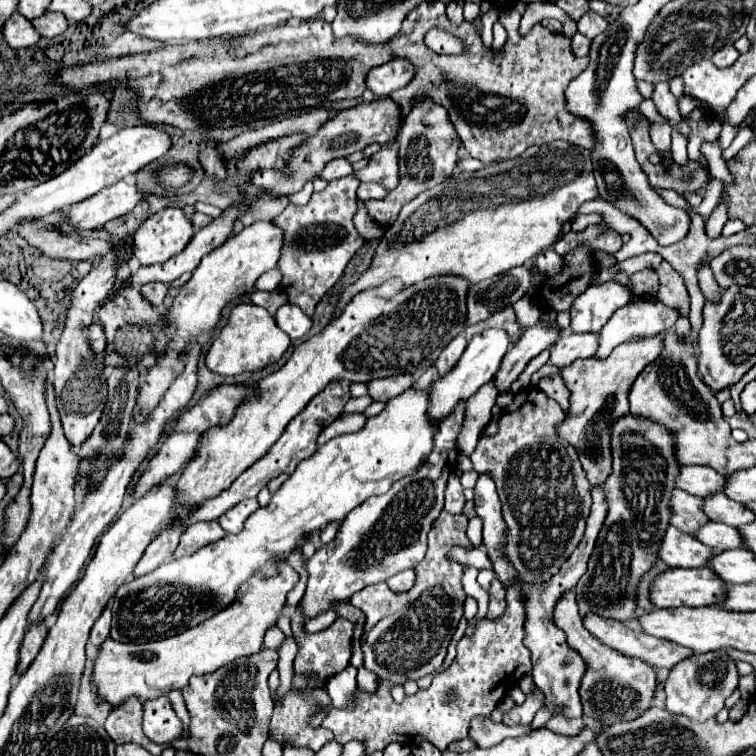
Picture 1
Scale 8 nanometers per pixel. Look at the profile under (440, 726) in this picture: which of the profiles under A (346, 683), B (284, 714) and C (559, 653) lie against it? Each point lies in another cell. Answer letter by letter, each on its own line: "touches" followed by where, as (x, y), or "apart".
A: touches (348, 709)
B: touches (328, 729)
C: touches (524, 630)

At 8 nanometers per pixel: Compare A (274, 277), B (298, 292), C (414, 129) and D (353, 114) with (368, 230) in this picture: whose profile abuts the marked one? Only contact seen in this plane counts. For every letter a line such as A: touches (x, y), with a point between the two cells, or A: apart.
A: apart
B: touches (354, 224)
C: touches (371, 218)
D: apart

